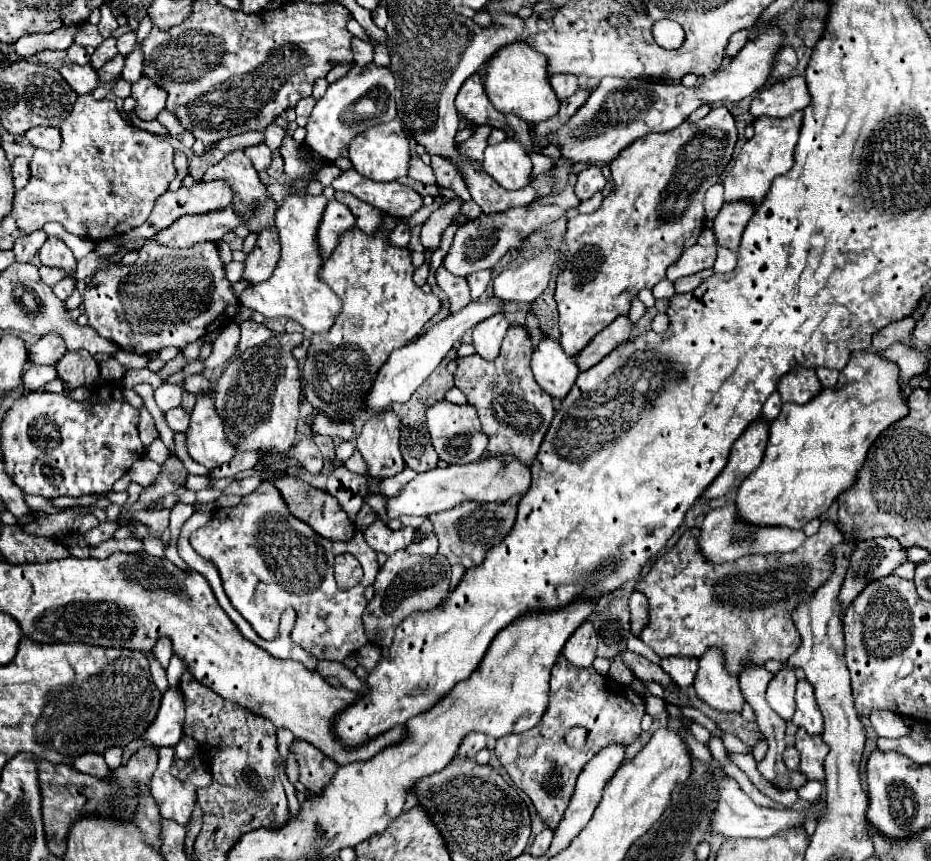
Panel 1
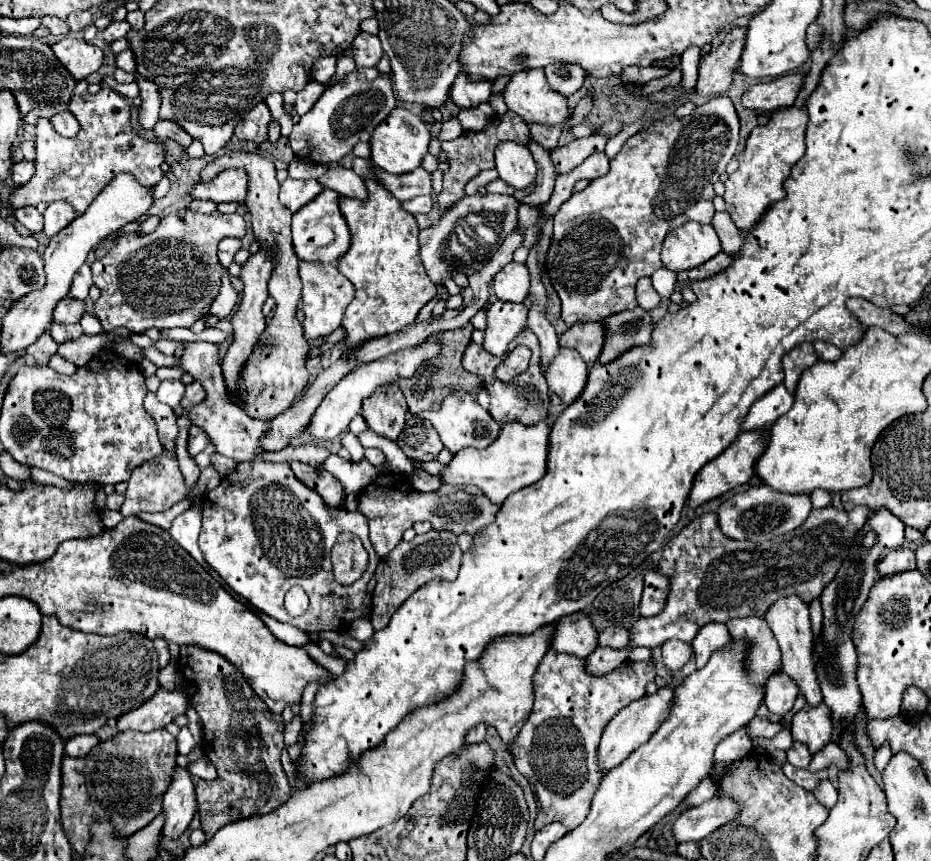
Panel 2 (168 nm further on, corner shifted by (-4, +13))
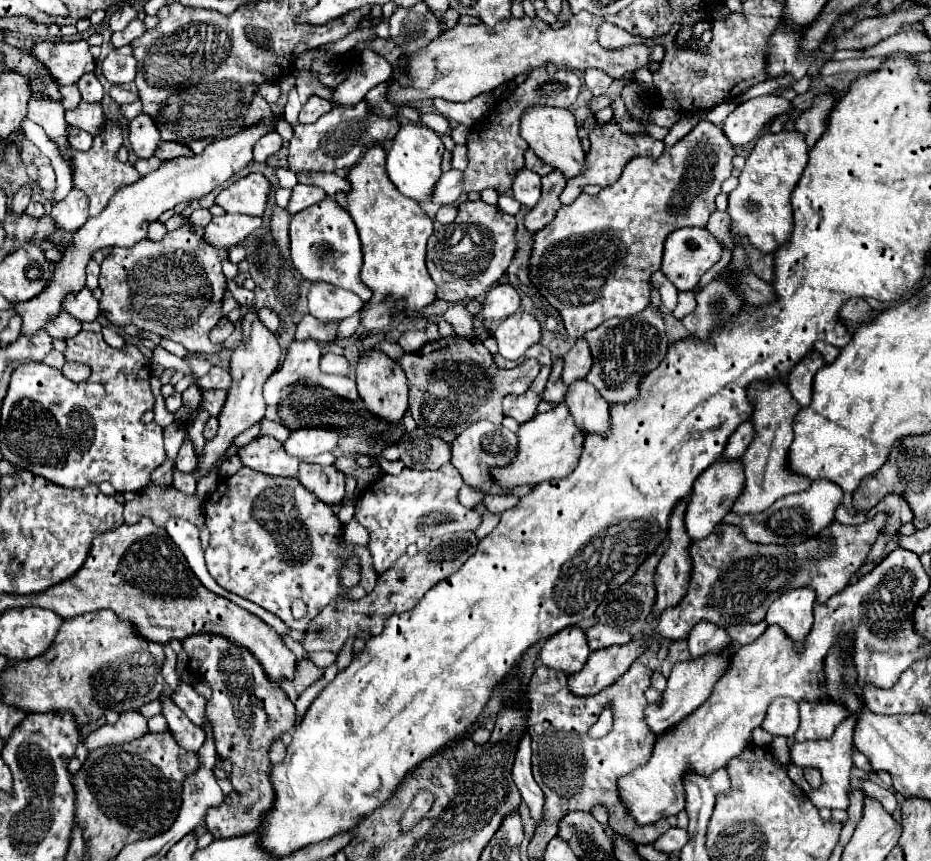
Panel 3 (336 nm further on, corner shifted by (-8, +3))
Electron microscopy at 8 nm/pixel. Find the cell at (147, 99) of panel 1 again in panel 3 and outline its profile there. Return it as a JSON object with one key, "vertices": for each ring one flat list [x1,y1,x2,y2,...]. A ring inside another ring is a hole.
{"vertices":[[139,114,135,120,129,121,129,142,139,158,151,158,159,140,159,130,149,114]]}

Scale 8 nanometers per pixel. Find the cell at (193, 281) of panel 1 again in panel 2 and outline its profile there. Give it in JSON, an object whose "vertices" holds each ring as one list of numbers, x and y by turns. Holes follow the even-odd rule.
{"vertices":[[189,208,167,214,155,232,147,236,139,234,119,234,113,240,111,250,91,264,93,282,101,288,101,296,95,302,95,316,103,324,103,330,113,330,119,326,131,328,135,334,143,334,149,328,191,328,213,304,221,286,221,264,217,260,217,244,231,236,239,238,243,234,245,220,239,214,199,214]]}

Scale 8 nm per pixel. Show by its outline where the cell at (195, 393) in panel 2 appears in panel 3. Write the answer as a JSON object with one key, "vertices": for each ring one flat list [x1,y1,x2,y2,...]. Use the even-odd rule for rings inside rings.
{"vertices":[[205,390,201,394,201,410,209,412,209,416,217,416,225,402,225,390]]}

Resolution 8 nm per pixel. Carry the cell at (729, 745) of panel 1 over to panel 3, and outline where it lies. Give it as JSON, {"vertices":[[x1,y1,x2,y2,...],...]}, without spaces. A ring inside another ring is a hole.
{"vertices":[[847,718,845,722,839,724,839,728,835,730,833,738,829,740,819,740,819,742,801,742,801,744,793,744,793,764,795,766,813,766,819,768,821,772,822,785,820,788,812,790,808,796,817,806,817,808,839,808,839,810,847,810,849,806,849,798,847,798,847,790,849,790,849,772,851,772,851,748,853,748,853,726,855,720]]}

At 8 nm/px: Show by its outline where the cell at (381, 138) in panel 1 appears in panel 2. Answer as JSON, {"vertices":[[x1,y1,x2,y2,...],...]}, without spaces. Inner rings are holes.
{"vertices":[[397,106,391,112,391,116,383,120,383,124,379,124,375,136,371,138,371,160,375,162,375,166,389,174,407,174,421,166,421,160,429,150,429,142,431,142,429,124,421,116,409,112,407,108]]}

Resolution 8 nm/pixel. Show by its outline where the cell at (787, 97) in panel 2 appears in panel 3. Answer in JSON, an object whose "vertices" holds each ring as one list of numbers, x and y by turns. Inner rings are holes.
{"vertices":[[759,96,739,104,723,122,723,132,733,146,749,144,757,138,763,126,791,110,791,102,781,96]]}

